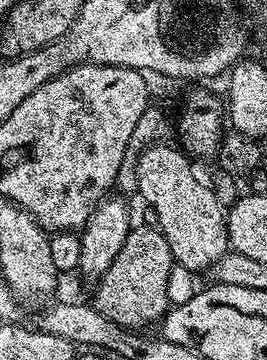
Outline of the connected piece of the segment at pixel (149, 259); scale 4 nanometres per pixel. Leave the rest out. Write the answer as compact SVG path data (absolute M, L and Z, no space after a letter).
M137 224L130 229L119 256L107 268L107 272L96 279L97 291L91 298L91 305L107 320L126 328L137 328L140 322L160 323L169 313L169 277L175 271L171 248L156 225Z

